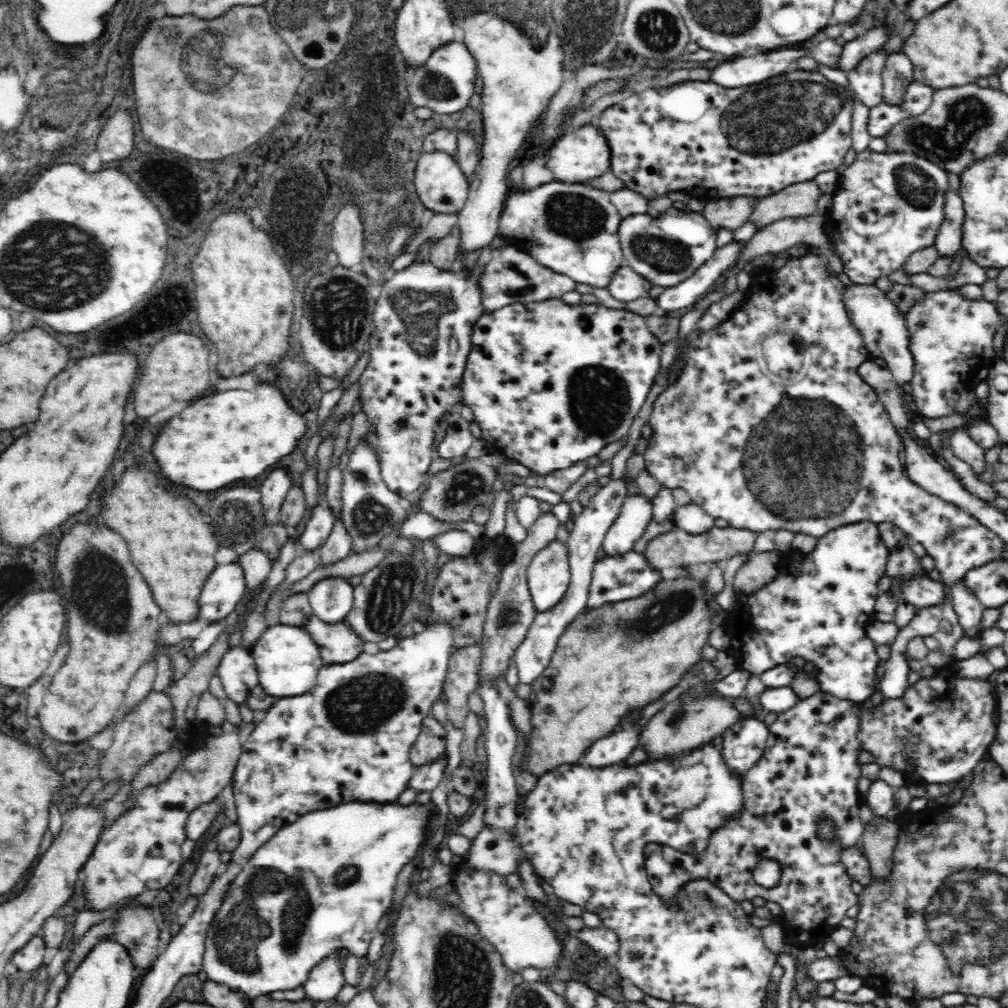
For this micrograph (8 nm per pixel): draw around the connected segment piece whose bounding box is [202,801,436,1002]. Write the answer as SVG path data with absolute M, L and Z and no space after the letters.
M348 802L339 806L334 806L328 810L316 810L304 814L297 822L283 826L273 838L270 838L264 846L255 850L250 860L242 868L242 873L238 874L234 883L230 884L230 890L226 892L226 897L220 910L214 914L213 922L210 924L209 932L205 938L205 952L203 955L202 970L206 972L208 980L218 982L240 994L246 1002L252 1002L262 995L269 995L272 992L281 990L292 990L303 986L314 966L318 965L324 958L332 955L336 950L347 949L350 955L359 958L366 957L371 941L378 935L376 926L380 918L386 914L394 898L394 889L399 872L418 855L421 848L426 845L426 839L431 834L431 823L436 811L432 804L410 804L404 806L395 802Z

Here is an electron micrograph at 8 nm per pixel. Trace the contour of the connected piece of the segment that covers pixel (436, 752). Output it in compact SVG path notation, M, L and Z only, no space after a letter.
M432 715L423 718L421 731L411 746L409 757L415 767L437 761L446 751L447 730Z

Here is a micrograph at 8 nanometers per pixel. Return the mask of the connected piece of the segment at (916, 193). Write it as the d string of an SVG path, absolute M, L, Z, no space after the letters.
M869 148L856 153L854 161L842 171L841 179L839 182L838 190L833 194L833 206L831 207L828 218L834 222L835 234L830 236L831 244L833 244L835 254L843 261L843 271L849 276L852 283L856 284L874 284L876 278L880 276L887 277L890 272L894 270L902 269L902 266L906 263L906 258L910 257L910 254L917 252L917 250L929 248L935 246L935 238L938 234L942 220L945 218L944 206L945 206L945 191L948 188L949 177L947 170L944 170L941 166L934 164L927 158L915 156L915 154L898 152L898 153L881 153L874 152Z

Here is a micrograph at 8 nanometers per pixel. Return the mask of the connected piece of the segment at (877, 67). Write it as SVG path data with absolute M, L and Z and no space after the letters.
M884 51L870 53L845 73L851 90L868 108L878 106L883 101L882 71L887 55Z

